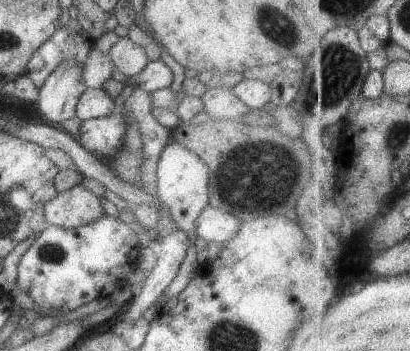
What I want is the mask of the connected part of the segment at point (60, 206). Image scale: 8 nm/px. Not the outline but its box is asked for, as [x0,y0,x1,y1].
[43,184,106,228]

